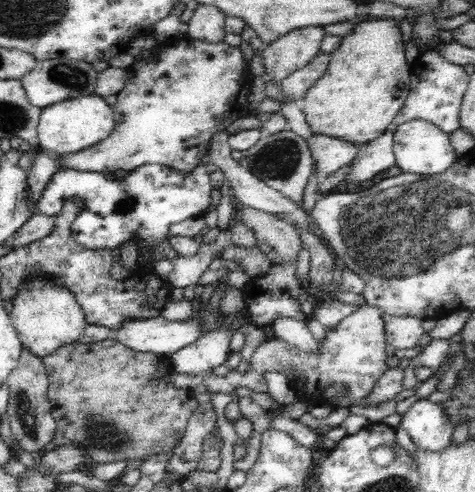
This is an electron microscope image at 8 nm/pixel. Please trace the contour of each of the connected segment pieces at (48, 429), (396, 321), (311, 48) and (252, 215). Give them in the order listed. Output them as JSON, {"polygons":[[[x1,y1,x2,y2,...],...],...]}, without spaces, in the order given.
{"polygons":[[[22,348,17,367,7,376,5,383,9,388,7,417,12,436,18,441,19,448,23,448,30,454,34,452,42,454,51,447,57,427,47,395,49,376,42,358,34,356,31,350]],[[383,314,386,342,402,350,418,345,420,336,424,334,423,321,413,316,392,316]],[[320,26,298,28,264,45,266,81,281,85,287,76,307,66,319,53,326,33]],[[238,206,236,216,253,230,257,246,272,262,284,262,284,258,298,260,303,244,295,225,285,222,276,214,247,206]]]}

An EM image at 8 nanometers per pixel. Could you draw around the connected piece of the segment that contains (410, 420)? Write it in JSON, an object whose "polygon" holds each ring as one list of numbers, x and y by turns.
{"polygon":[[425,398,415,401,406,413,402,415,399,428,404,429,419,446,419,450,444,450,449,442,452,442,452,433,454,432,454,424,443,408,439,404,432,404]]}

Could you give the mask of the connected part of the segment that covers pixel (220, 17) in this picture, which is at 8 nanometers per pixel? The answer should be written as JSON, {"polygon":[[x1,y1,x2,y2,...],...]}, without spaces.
{"polygon":[[199,3,193,11,192,19,187,23,187,37,194,41,223,42,226,36,224,11,215,6]]}

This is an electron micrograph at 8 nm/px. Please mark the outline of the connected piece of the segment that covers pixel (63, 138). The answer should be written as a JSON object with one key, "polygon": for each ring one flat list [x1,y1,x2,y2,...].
{"polygon":[[96,94,81,95,53,103,41,110,37,133,41,152,73,154,108,138,116,126,113,106]]}

